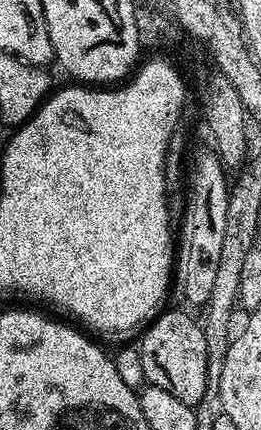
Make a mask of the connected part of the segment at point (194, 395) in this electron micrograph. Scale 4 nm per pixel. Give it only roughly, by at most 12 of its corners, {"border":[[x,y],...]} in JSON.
{"border":[[162,310],[139,335],[150,387],[196,408],[207,337],[190,312]]}

